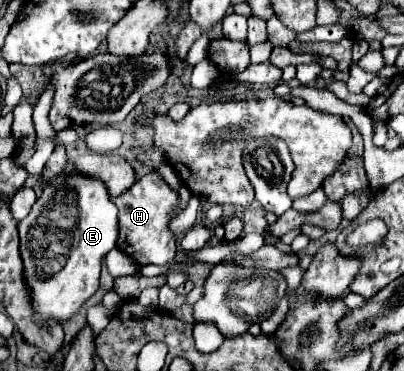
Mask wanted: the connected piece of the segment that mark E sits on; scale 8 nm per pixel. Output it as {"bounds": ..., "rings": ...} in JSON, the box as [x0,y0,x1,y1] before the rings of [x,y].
{"bounds":[17,172,117,326],"rings":[[[63,172],[49,182],[17,230],[37,326],[67,322],[99,290],[103,256],[117,242],[117,206],[99,180]]]}

